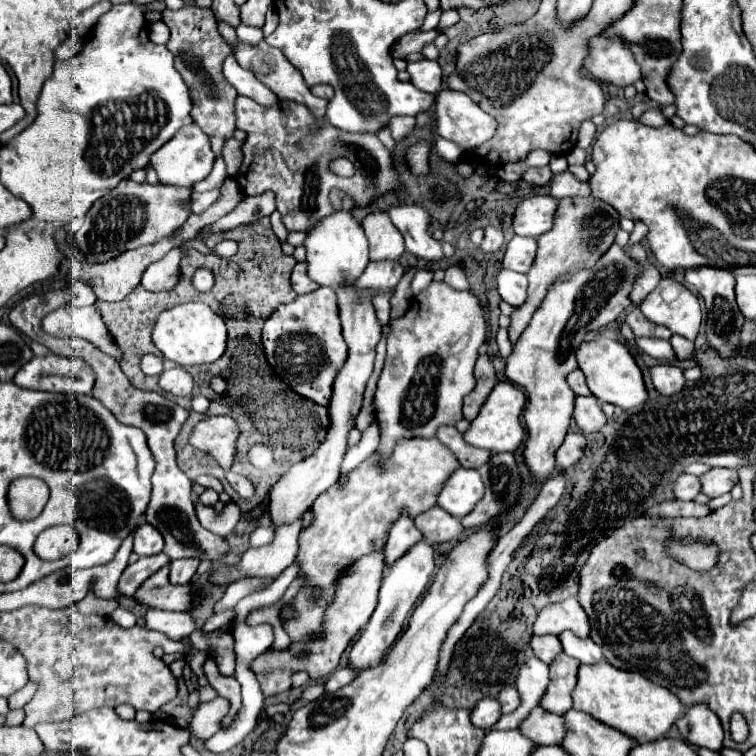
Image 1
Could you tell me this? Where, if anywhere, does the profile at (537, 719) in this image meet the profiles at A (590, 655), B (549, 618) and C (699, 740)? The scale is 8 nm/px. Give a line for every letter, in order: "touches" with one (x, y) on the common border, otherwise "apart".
A: apart
B: apart
C: apart

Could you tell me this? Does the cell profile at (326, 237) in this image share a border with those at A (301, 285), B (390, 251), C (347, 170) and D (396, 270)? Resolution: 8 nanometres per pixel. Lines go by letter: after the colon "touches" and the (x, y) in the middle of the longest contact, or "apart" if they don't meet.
A: touches (310, 276)
B: touches (367, 240)
C: apart
D: touches (361, 272)

